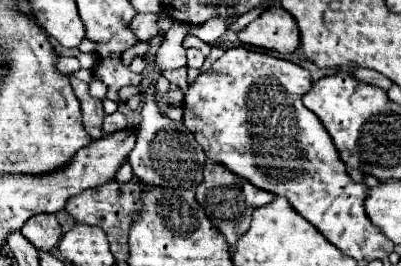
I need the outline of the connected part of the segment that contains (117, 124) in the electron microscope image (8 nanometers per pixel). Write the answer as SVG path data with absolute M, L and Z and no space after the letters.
M116 111L116 113L104 117L104 125L102 125L102 127L104 127L106 133L116 133L116 131L128 129L128 123L126 123L126 117Z

